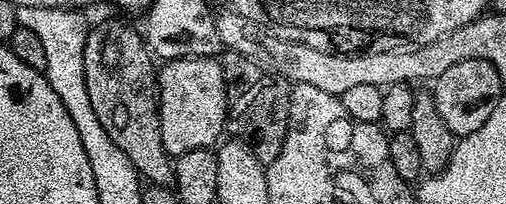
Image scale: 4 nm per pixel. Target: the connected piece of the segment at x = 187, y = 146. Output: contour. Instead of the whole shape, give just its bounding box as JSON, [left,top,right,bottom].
[157,57,228,158]

